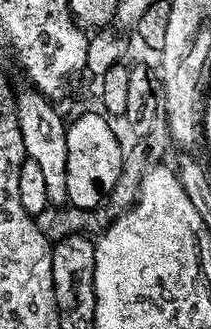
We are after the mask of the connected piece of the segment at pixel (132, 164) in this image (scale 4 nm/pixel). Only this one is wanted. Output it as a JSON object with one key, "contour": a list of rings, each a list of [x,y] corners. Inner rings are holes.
{"contour":[[[155,126],[152,130],[141,134],[138,139],[132,144],[130,149],[128,147],[124,151],[119,179],[115,182],[115,186],[108,199],[97,205],[95,209],[75,208],[68,204],[64,206],[48,205],[43,212],[34,215],[36,227],[39,228],[39,232],[47,236],[51,242],[78,233],[96,236],[105,231],[123,211],[129,210],[129,207],[133,206],[137,200],[142,176],[144,176],[150,167],[164,161],[163,156],[168,146],[169,148],[171,146],[169,131],[165,126]]]}

